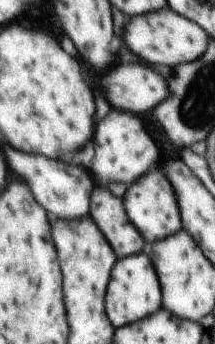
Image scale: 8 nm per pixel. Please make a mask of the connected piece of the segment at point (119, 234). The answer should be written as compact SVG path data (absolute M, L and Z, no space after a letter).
M95 187L91 193L90 217L101 229L118 258L121 255L135 255L147 250L145 239L131 225L123 198L116 197L109 187Z

